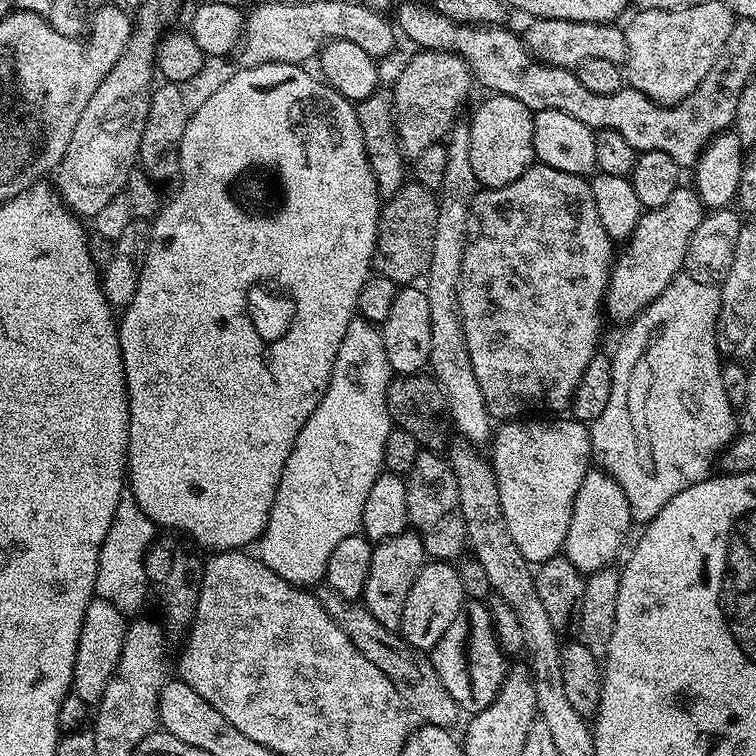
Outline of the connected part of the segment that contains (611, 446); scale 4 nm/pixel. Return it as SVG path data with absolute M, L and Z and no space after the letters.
M681 274L674 277L670 286L666 286L666 290L662 290L662 294L658 298L654 298L654 302L647 304L638 313L636 319L627 325L628 333L621 338L616 352L611 353L612 385L610 386L610 402L606 402L606 410L602 410L602 414L598 414L598 418L591 421L592 450L595 463L600 463L597 465L609 476L612 476L614 482L618 482L618 486L622 486L622 490L630 502L633 521L647 522L654 519L658 510L662 510L662 506L666 506L666 502L670 502L670 498L674 498L674 494L682 494L682 490L686 490L713 475L714 465L717 463L720 449L725 448L738 435L738 427L736 428L737 409L730 402L728 392L724 388L724 383L720 377L722 357L720 351L716 349L716 333L714 331L714 317L718 313L720 313L719 291L714 290L713 285L696 282L693 278Z

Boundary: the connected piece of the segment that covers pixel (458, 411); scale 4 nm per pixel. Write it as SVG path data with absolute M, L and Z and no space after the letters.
M457 122L449 129L446 143L446 170L438 189L438 222L434 226L434 254L430 254L427 276L422 287L426 302L430 302L430 365L431 375L444 392L446 412L451 423L477 446L484 446L493 439L494 421L486 410L482 394L478 390L478 378L470 366L470 354L466 350L466 338L460 313L460 275L462 274L462 254L468 225L468 207L474 202L476 193L482 186L470 166L470 130L468 124Z

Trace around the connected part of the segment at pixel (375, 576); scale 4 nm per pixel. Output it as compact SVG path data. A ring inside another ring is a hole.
M412 530L400 532L389 540L381 540L373 547L362 604L382 626L393 630L399 629L402 622L402 606L406 606L406 594L410 594L410 586L414 586L414 578L425 563L424 543Z

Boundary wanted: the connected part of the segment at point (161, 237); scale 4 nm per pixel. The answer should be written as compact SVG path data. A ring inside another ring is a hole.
M267 64L266 66L254 66L253 68L240 68L225 84L218 85L197 108L195 105L194 111L188 118L186 134L182 134L182 142L180 143L180 174L178 177L180 193L169 204L167 201L161 207L155 219L151 221L152 237L142 266L142 274L138 278L138 290L134 290L134 298L128 303L128 307L123 309L118 320L120 349L124 359L124 377L128 387L127 487L130 489L132 497L138 502L138 506L142 506L142 514L146 514L146 518L150 518L153 524L161 529L171 530L173 533L183 534L185 537L191 538L201 549L209 548L207 551L212 554L247 549L249 547L247 544L255 545L259 541L261 534L266 530L268 515L274 506L278 482L282 478L282 470L286 466L286 458L290 458L292 447L302 430L302 426L306 426L310 414L314 414L314 410L318 410L318 402L322 402L322 398L326 394L330 374L334 366L334 358L338 358L338 346L342 346L342 338L346 335L350 322L357 315L358 294L373 271L372 259L376 249L376 235L378 234L382 197L376 191L376 179L366 154L366 146L364 145L362 130L356 113L356 104L351 100L347 100L342 94L338 94L338 90L334 90L330 85L325 84L319 75L313 74L311 76L307 72L308 70L307 67L298 64ZM236 204L276 205L269 212L251 212L250 209L239 208Z

